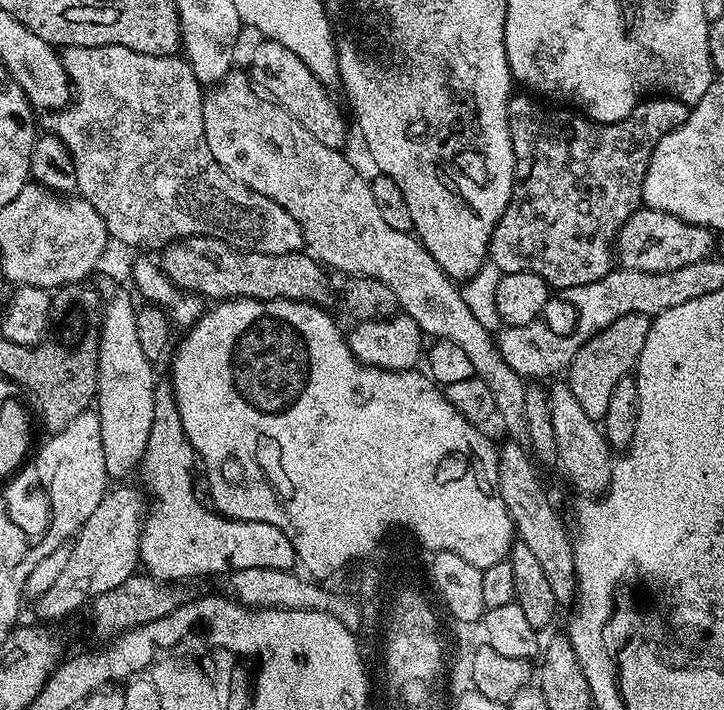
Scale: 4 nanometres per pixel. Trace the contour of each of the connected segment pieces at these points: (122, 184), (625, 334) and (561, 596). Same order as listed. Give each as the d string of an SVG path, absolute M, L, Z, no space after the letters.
M117 44L65 48L62 52L62 59L74 95L63 108L53 111L49 115L52 117L49 118L46 128L49 133L55 134L65 144L66 150L69 151L70 158L74 162L75 191L96 208L106 224L109 237L113 241L121 240L122 243L129 244L132 248L154 247L153 249L155 249L157 246L171 244L174 240L183 240L185 236L216 236L219 240L225 240L236 248L247 248L249 252L261 252L262 254L290 254L301 251L305 247L300 223L278 202L242 186L237 180L230 178L230 174L226 174L226 170L218 162L204 158L209 155L206 133L203 129L203 102L206 92L187 60L179 55L142 54L138 50L130 50L126 46L118 46Z
M626 314L618 318L618 322L610 322L610 326L606 326L606 330L602 330L597 336L590 337L580 347L578 354L574 354L566 370L566 383L574 398L578 398L578 406L582 406L582 410L586 410L592 420L603 421L606 406L610 406L610 394L614 391L614 385L618 378L629 375L635 369L651 325L649 317Z
M516 438L505 439L505 444L499 445L498 451L498 478L500 479L500 497L502 502L506 502L508 513L512 519L512 526L519 543L524 544L534 553L537 561L542 565L542 570L546 573L546 578L550 582L550 587L554 590L554 598L557 605L571 605L576 598L576 567L574 566L574 550L572 549L572 536L570 528L564 525L562 517L556 513L556 508L552 505L552 500L548 497L548 492L544 489L544 484L536 474L533 459L527 447L520 445L521 441Z

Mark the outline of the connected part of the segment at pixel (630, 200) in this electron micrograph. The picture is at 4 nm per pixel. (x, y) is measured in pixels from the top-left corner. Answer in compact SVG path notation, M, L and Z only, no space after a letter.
M667 94L659 97L661 100L645 98L636 105L636 109L624 120L617 124L600 124L597 120L590 120L583 114L576 114L572 124L560 124L556 116L548 116L548 112L536 100L528 96L513 95L508 101L508 125L510 126L510 138L515 152L516 181L512 183L512 197L502 214L502 218L494 226L494 234L488 243L488 260L498 266L501 273L505 272L533 272L541 276L553 289L563 290L574 286L586 286L586 282L594 282L602 278L614 268L614 241L619 234L620 228L626 222L626 218L637 208L641 207L642 197L640 187L644 181L644 175L649 166L654 146L667 132L674 130L682 122L686 122L690 108Z

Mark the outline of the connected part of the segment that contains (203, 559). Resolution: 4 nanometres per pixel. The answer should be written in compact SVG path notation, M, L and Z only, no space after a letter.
M157 383L154 390L154 422L150 426L150 442L146 442L144 457L138 467L138 476L144 479L143 487L146 492L148 487L147 495L150 497L140 533L140 564L143 571L156 580L180 582L188 578L184 576L212 576L215 572L231 574L246 570L247 567L269 567L270 570L282 571L295 569L298 564L296 551L294 546L290 546L290 538L286 538L286 534L282 534L278 526L253 520L231 520L211 507L203 508L200 505L200 500L192 489L192 467L195 464L197 467L198 457L192 449L190 438L186 438L186 430L182 430L182 418L172 396L171 383Z

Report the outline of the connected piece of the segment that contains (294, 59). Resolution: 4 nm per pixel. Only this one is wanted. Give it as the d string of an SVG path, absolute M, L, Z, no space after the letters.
M264 38L260 42L261 44L252 52L251 79L273 101L279 103L296 118L306 130L310 130L319 142L332 149L341 149L346 140L348 126L339 104L328 93L331 92L329 85L320 81L306 66L306 62L291 49L270 39Z

